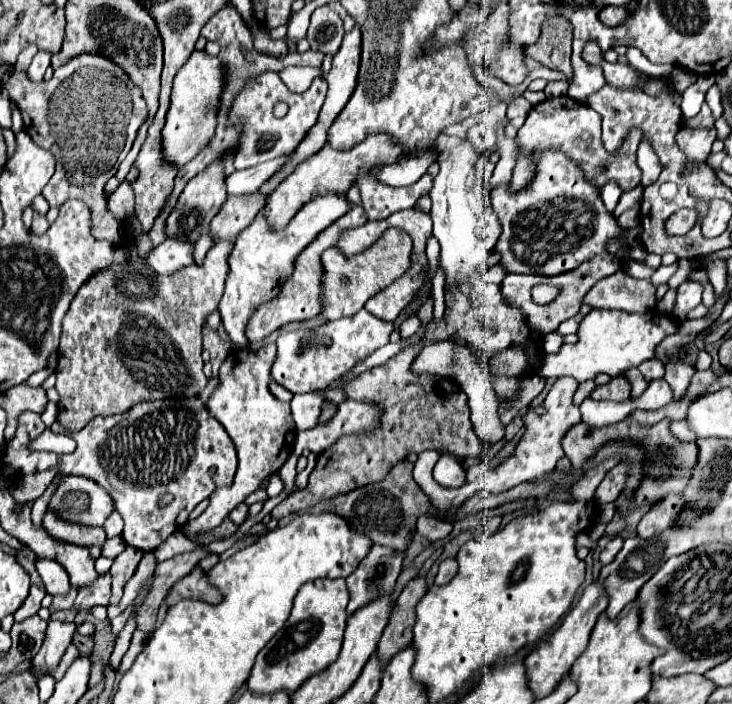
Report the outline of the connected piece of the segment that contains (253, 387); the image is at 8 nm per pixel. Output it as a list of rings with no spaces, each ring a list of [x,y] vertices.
[[[269,342],[265,346],[261,346],[259,350],[249,350],[249,348],[243,348],[243,350],[235,350],[221,366],[219,370],[219,384],[217,388],[213,390],[209,402],[207,402],[207,408],[209,412],[225,426],[227,434],[231,436],[235,448],[237,448],[237,456],[239,456],[239,468],[237,468],[237,474],[235,474],[235,480],[229,488],[217,488],[211,496],[209,496],[209,506],[207,510],[193,522],[187,522],[187,530],[191,534],[197,534],[197,532],[203,532],[203,530],[213,530],[217,528],[225,518],[227,514],[237,506],[241,504],[251,492],[259,490],[261,482],[271,476],[273,472],[277,472],[283,462],[289,458],[291,454],[291,448],[293,448],[293,440],[295,440],[295,422],[291,418],[291,408],[289,404],[283,404],[279,402],[269,390],[269,382],[271,382],[271,364],[273,364],[273,358],[275,358],[275,344]]]

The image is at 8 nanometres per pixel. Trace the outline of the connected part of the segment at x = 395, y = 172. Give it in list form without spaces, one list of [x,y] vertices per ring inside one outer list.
[[[426,151],[417,156],[405,157],[385,166],[377,175],[382,183],[392,187],[409,186],[417,182],[435,162],[437,155]]]

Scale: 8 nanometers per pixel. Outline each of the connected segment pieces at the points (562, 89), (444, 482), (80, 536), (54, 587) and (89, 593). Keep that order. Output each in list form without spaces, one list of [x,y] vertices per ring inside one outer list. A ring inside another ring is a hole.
[[[561,80],[561,82],[547,84],[547,88],[543,92],[545,92],[547,98],[551,98],[551,96],[567,96],[567,88],[569,88],[569,82]]]
[[[441,454],[433,468],[433,478],[445,488],[457,488],[465,484],[465,470],[455,456]]]
[[[45,512],[45,518],[43,518],[43,528],[63,540],[63,542],[69,542],[69,544],[77,544],[77,546],[93,546],[93,544],[99,544],[103,546],[105,542],[105,532],[103,528],[95,528],[95,526],[81,526],[81,524],[71,524],[71,522],[65,522],[61,520],[55,512]]]
[[[37,558],[35,560],[35,568],[45,584],[47,594],[61,594],[65,596],[69,592],[69,576],[65,572],[65,568],[57,562],[57,560],[49,560],[49,558]]]
[[[108,572],[99,575],[89,586],[80,588],[73,607],[69,610],[58,611],[59,618],[61,620],[67,620],[67,622],[73,622],[75,612],[77,613],[78,610],[87,609],[96,605],[107,607],[110,603],[111,580],[111,575]]]

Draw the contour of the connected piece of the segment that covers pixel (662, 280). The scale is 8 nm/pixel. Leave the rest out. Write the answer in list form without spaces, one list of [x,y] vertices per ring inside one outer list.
[[[673,264],[673,266],[661,266],[659,270],[655,270],[653,272],[653,276],[651,276],[651,284],[657,288],[657,286],[661,286],[661,284],[667,284],[667,280],[675,274],[675,270],[677,270],[677,264]]]

